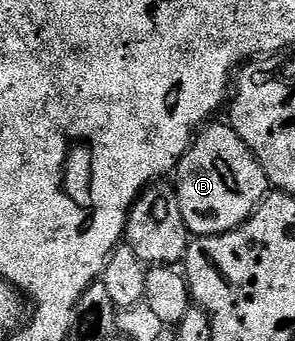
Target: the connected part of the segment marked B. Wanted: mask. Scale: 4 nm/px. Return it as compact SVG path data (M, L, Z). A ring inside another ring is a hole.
M230 123L206 125L192 140L187 152L179 159L179 167L173 176L173 187L177 194L177 202L181 202L181 218L185 218L185 226L192 237L216 236L225 234L247 221L259 203L269 194L267 175L259 159L252 154L249 146L231 129Z

